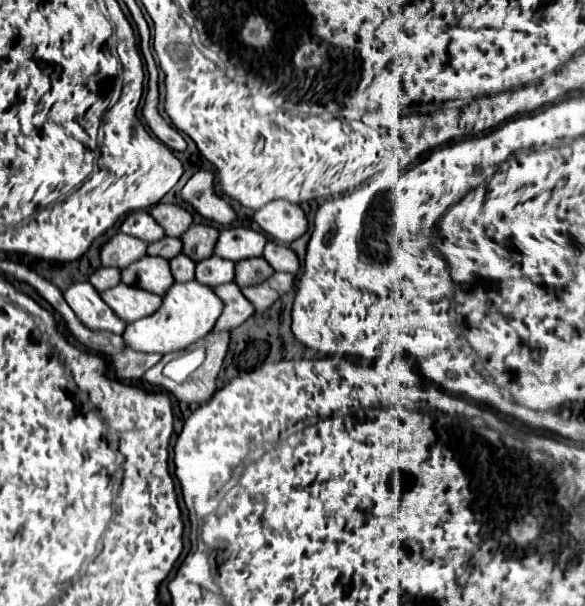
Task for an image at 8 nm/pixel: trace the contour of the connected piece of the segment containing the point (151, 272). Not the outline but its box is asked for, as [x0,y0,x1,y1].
[120,256,174,296]

